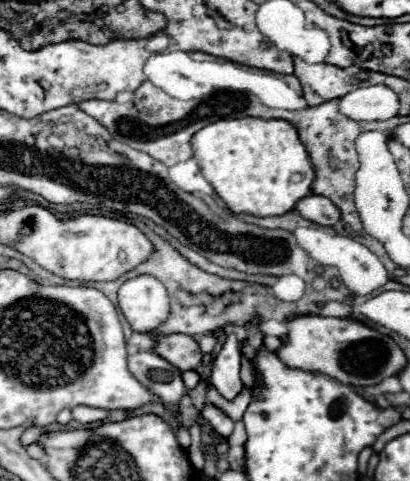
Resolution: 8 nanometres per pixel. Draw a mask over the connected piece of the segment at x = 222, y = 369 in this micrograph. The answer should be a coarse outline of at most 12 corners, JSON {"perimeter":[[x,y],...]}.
{"perimeter":[[229,334],[211,364],[211,384],[227,400],[243,388],[239,340]]}

